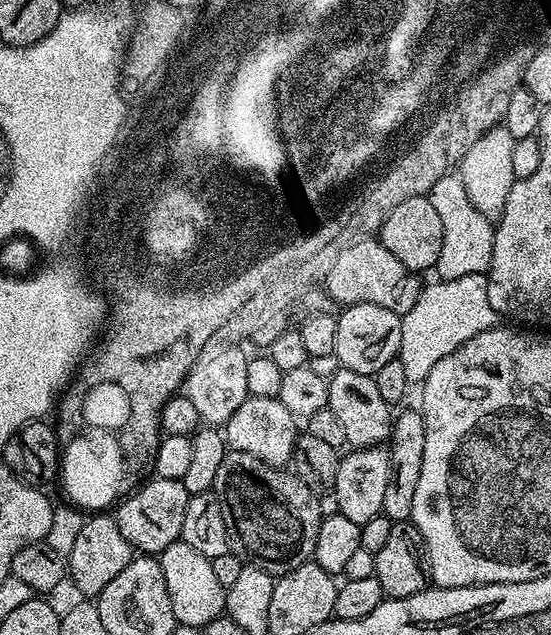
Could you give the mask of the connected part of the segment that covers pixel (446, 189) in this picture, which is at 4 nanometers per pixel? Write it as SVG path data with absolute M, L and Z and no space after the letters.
M448 173L445 177L441 177L441 181L433 185L429 198L433 209L437 209L437 214L441 216L443 230L441 257L437 257L433 268L434 274L440 280L448 280L490 271L495 227L492 220L477 213L477 205L469 201L469 193L465 193L465 185L459 180L458 174Z

